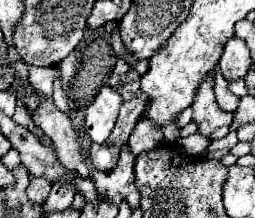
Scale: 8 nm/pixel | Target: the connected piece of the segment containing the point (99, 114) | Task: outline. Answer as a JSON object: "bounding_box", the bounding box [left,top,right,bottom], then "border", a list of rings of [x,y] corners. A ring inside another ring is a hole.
{"bounding_box":[85,86,123,144],"border":[[[103,86],[103,90],[99,90],[99,94],[87,106],[85,130],[93,142],[101,144],[107,140],[107,136],[111,134],[111,128],[115,126],[115,118],[121,104],[123,104],[123,98],[111,86]]]}

